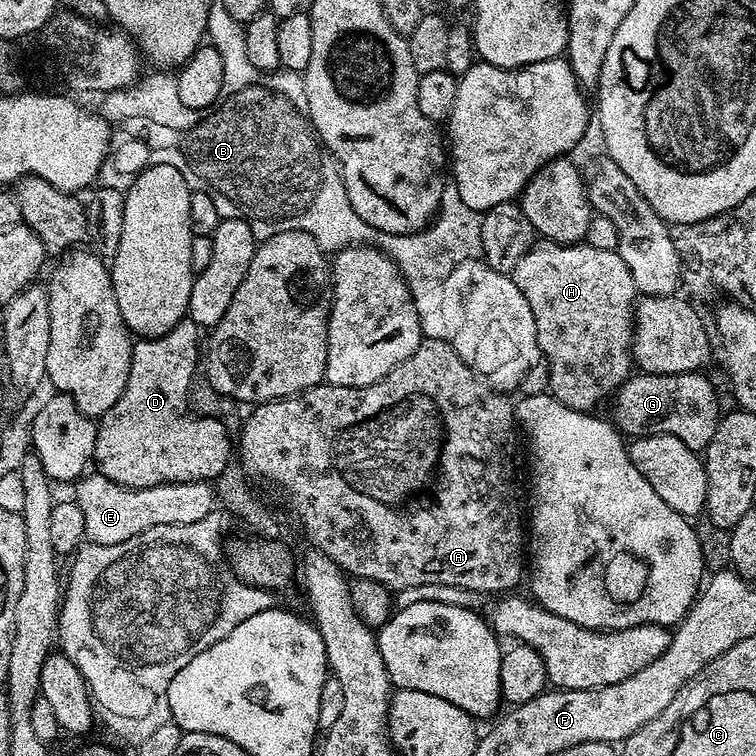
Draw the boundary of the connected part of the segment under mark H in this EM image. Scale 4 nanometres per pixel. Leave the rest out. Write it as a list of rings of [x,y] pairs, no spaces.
[[[540,238],[510,275],[530,302],[537,346],[549,367],[551,395],[579,412],[596,410],[634,372],[632,333],[638,293],[626,262],[619,252],[598,250],[586,242],[556,244]]]

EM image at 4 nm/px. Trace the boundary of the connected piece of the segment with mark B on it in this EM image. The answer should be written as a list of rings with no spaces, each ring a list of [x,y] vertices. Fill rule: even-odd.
[[[213,6],[210,10],[210,14],[208,15],[208,32],[210,33],[212,47],[218,50],[218,54],[222,54],[222,90],[218,90],[218,99],[210,107],[204,109],[202,115],[197,119],[201,120],[193,128],[188,128],[185,132],[168,132],[169,81],[167,84],[164,80],[147,80],[147,78],[144,78],[133,84],[131,88],[123,88],[117,92],[112,92],[112,100],[108,100],[108,108],[112,108],[112,118],[108,123],[114,135],[134,136],[136,134],[138,136],[138,144],[132,144],[130,142],[130,148],[128,148],[128,172],[134,177],[141,169],[149,168],[150,166],[158,166],[159,164],[174,166],[180,171],[182,178],[186,178],[189,188],[198,192],[209,192],[216,201],[224,202],[220,204],[221,217],[227,218],[237,215],[247,220],[249,224],[255,226],[257,229],[265,228],[265,233],[268,234],[285,232],[286,230],[302,230],[306,234],[310,234],[310,238],[314,238],[314,242],[318,242],[318,246],[325,254],[335,254],[342,248],[353,247],[352,214],[355,212],[354,206],[350,206],[350,198],[346,194],[346,186],[340,173],[339,164],[328,153],[327,148],[320,143],[320,137],[316,135],[316,129],[312,127],[312,121],[308,119],[308,113],[302,107],[301,101],[304,98],[303,75],[298,72],[285,72],[283,70],[264,72],[258,66],[254,66],[254,62],[250,62],[250,58],[246,58],[244,24],[239,20],[230,18],[229,12],[222,7]],[[300,144],[308,144],[309,150],[312,151],[312,156],[300,156]]]

